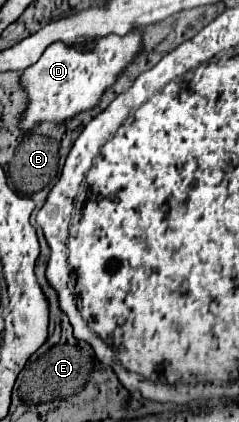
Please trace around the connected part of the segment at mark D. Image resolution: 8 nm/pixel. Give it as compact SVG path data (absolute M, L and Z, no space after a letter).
M131 29L125 37L107 35L97 43L91 43L91 49L65 47L63 43L49 45L41 59L23 71L21 83L27 91L29 105L23 113L20 129L27 133L43 122L61 124L69 120L69 117L91 109L101 99L103 91L115 83L117 75L139 53L139 45L141 29Z

